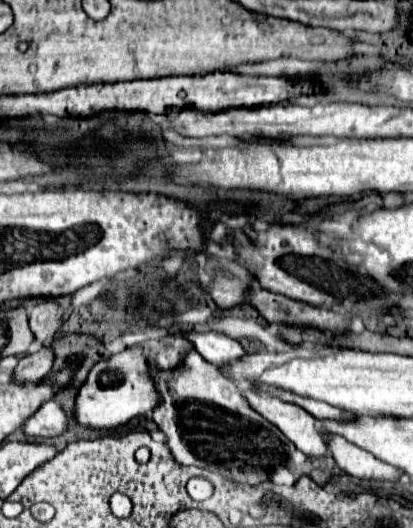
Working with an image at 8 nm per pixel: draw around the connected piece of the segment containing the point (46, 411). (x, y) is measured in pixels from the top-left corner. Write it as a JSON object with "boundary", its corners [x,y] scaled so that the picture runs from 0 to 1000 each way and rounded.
{"boundary":[[[114,759],[109,767],[94,771],[94,778],[85,786],[75,786],[56,809],[51,809],[65,824],[80,828],[133,828],[148,824],[162,813],[162,782],[153,778],[153,771],[138,759]]]}

